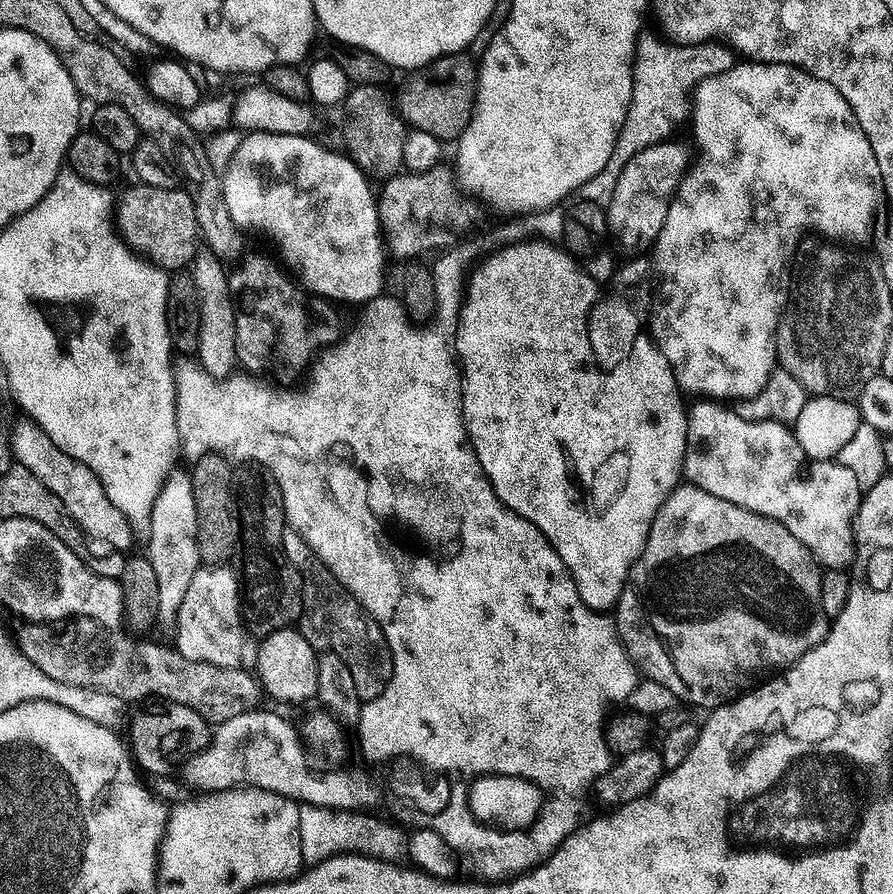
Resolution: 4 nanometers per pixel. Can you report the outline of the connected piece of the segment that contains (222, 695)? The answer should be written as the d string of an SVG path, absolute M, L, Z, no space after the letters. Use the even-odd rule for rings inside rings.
M72 618L59 626L53 626L51 623L28 622L23 627L21 636L18 636L18 643L26 656L44 674L54 678L56 682L66 682L70 685L114 694L114 698L122 698L125 702L132 702L132 700L144 702L149 698L178 702L182 706L190 706L190 710L202 714L202 718L208 721L209 725L215 726L243 712L253 711L257 707L256 699L262 696L261 686L251 671L194 662L190 658L182 658L182 654L170 646L163 648L160 644L135 644L131 640L133 637L127 631L107 628L96 620Z

